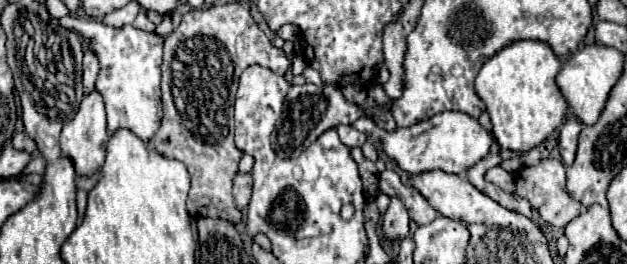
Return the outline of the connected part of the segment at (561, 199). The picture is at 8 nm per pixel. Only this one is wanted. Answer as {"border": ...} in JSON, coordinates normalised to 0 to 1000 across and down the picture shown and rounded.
{"border":[[[871,598],[858,629],[833,636],[823,659],[823,735],[839,750],[848,773],[848,788],[858,795],[861,826],[871,833],[874,848],[880,848],[884,864],[900,864],[909,833],[915,833],[919,818],[935,803],[935,780],[925,773],[922,758],[915,758],[903,727],[903,644],[900,644],[900,621],[893,606],[884,606],[884,598]]]}

